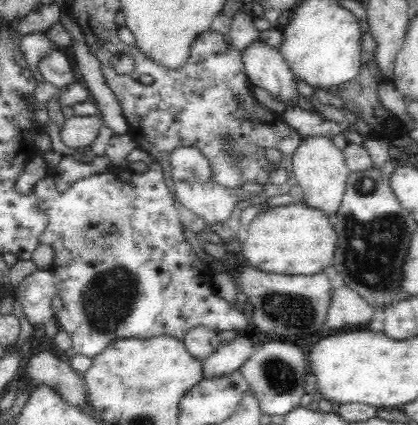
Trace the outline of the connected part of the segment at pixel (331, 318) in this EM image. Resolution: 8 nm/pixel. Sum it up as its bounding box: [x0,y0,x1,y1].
[326,282,374,329]

